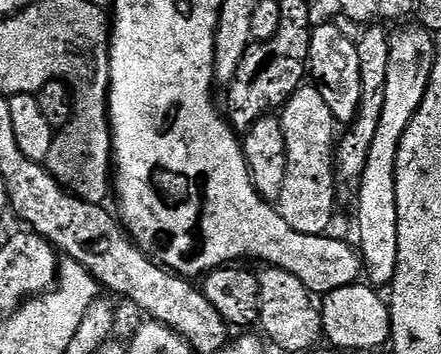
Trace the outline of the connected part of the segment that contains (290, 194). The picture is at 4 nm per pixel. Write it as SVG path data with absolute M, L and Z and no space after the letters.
M304 84L282 103L281 121L287 145L285 184L277 209L297 232L326 235L327 225L335 214L335 186L337 187L336 147L337 123L329 104L314 84Z

